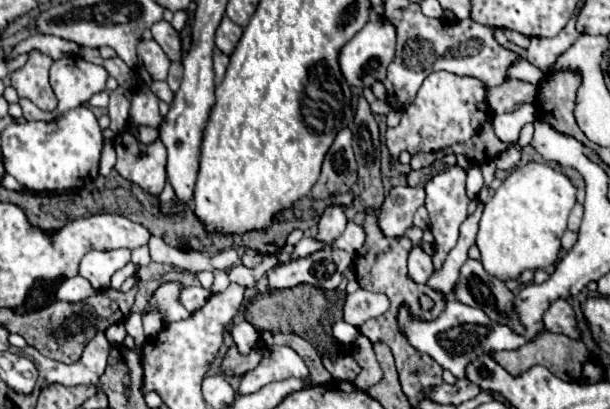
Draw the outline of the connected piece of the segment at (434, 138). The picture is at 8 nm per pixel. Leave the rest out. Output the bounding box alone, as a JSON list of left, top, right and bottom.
[387,70,491,156]

